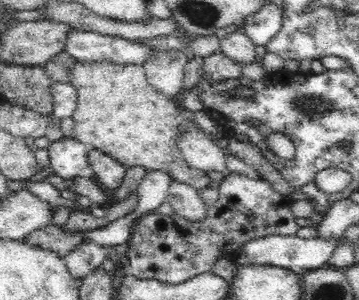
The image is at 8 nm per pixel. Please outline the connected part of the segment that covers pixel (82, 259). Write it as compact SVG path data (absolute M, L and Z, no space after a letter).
M85 240L84 242L79 242L73 251L66 253L64 260L74 279L78 277L83 279L101 266L107 256L103 247L97 245L97 243Z

